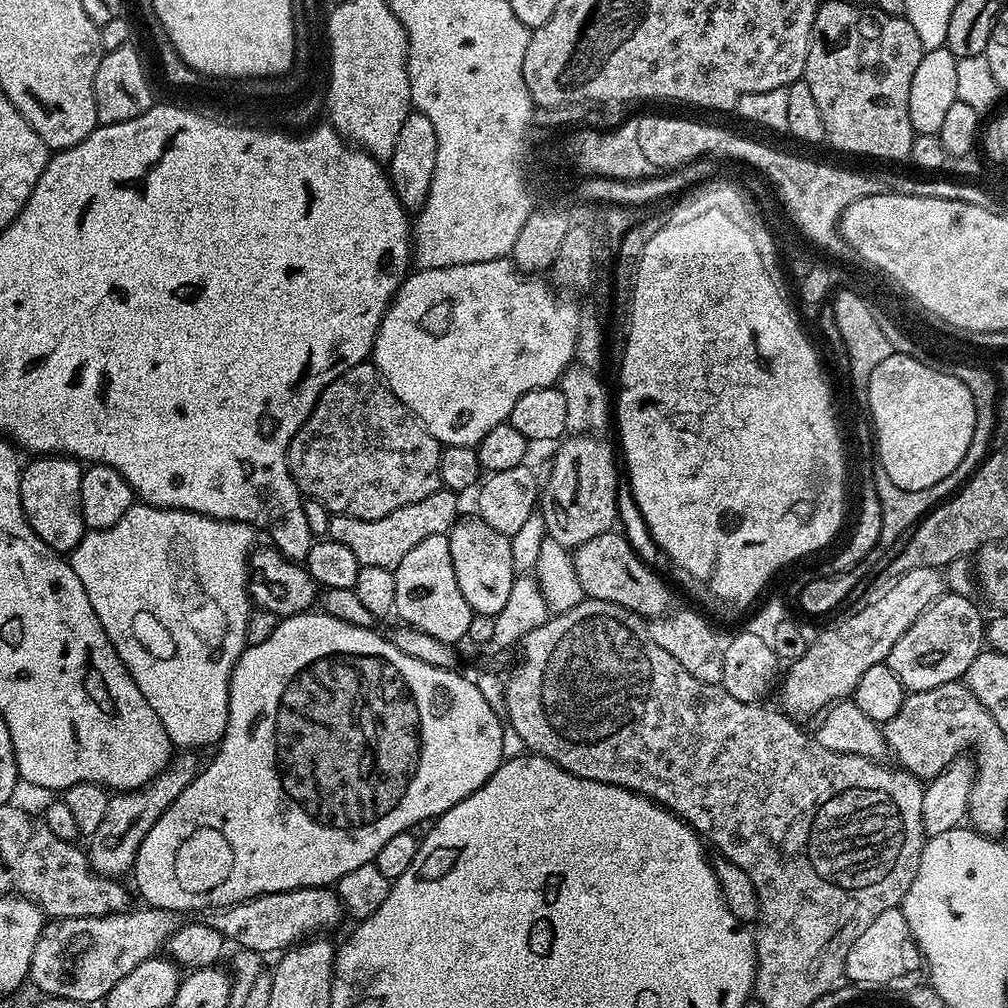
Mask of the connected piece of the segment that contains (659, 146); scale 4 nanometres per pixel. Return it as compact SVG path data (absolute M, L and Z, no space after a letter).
M644 116L636 121L637 144L641 159L656 170L676 170L698 157L716 157L726 162L730 159L734 164L748 167L752 160L745 160L744 134L732 132L720 126L704 124L686 118L672 116Z

